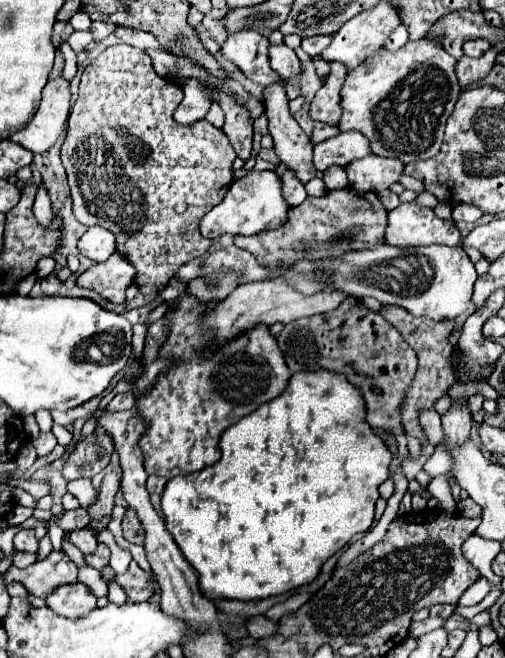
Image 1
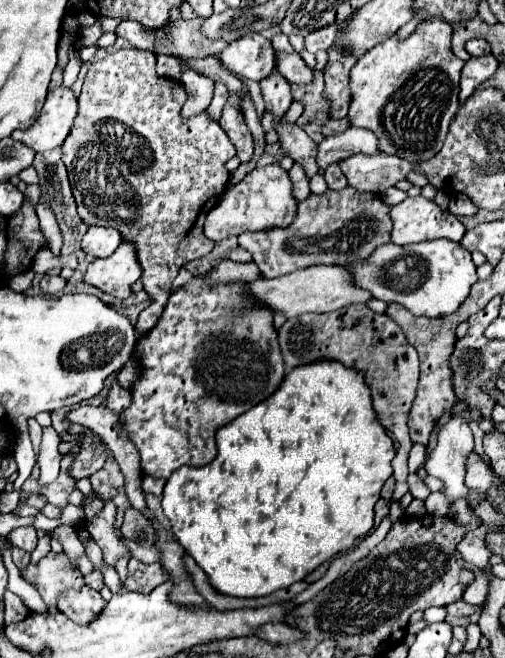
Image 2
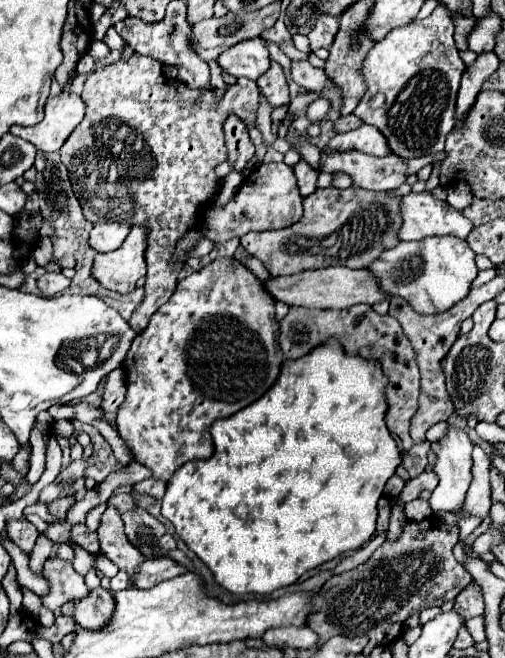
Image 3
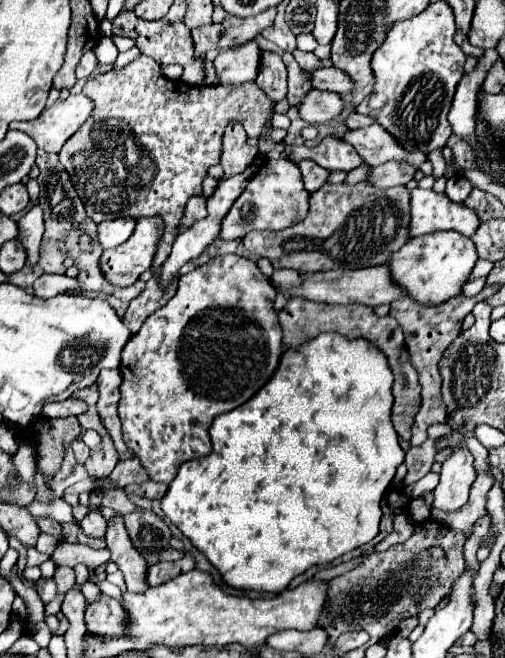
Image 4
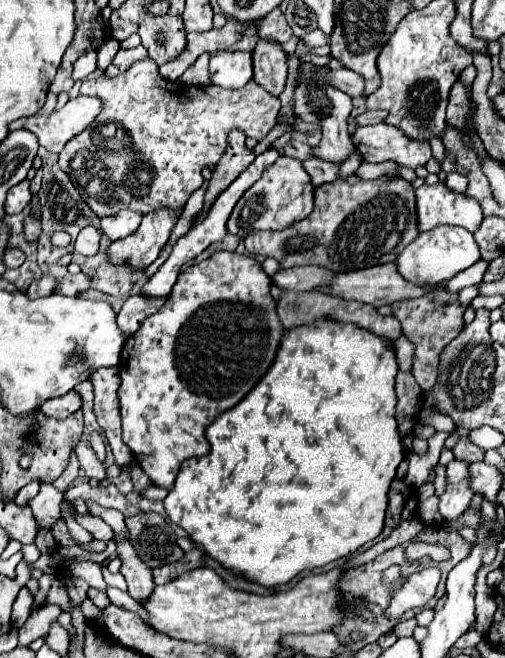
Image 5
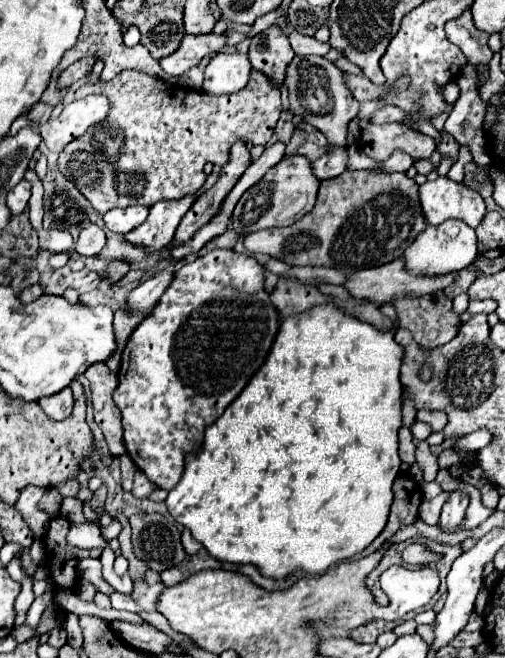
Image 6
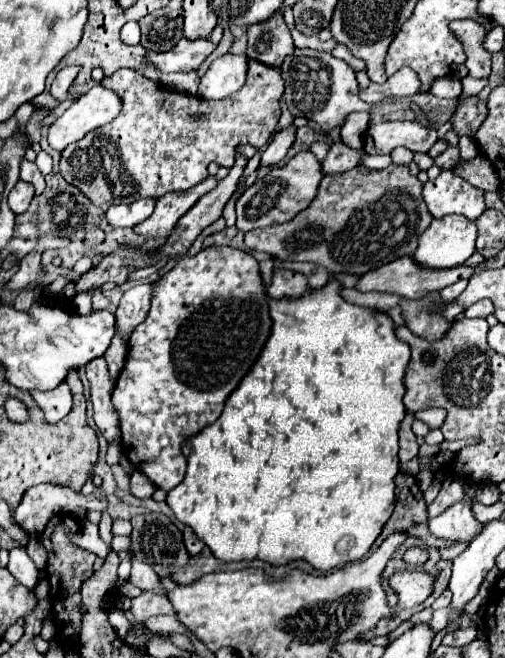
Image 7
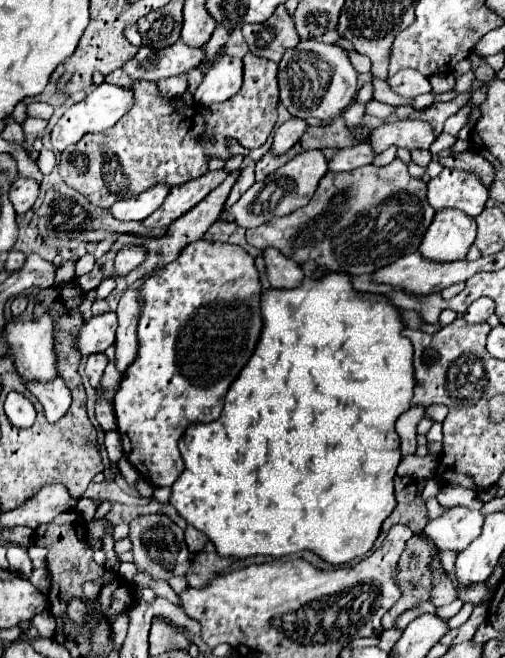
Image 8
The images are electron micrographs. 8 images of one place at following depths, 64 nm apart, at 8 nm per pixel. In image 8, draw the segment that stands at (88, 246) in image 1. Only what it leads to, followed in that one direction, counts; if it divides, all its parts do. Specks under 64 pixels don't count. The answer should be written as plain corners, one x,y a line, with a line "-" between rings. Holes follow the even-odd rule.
156,184
156,188
150,188
150,192
142,192
140,196
136,196
132,200
116,202
110,208
110,214
116,220
122,220
122,222
128,222
128,220
144,220
156,208
160,208
160,204
164,202
164,196
166,194
168,194
168,188
164,188
164,184

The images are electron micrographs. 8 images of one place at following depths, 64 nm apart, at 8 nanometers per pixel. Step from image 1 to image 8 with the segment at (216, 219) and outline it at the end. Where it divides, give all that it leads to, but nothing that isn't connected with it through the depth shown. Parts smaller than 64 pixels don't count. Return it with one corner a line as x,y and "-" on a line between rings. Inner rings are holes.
308,150
304,154
298,154
286,166
268,174
264,182
256,182
252,188
248,188
240,196
240,200
230,208
230,214
236,218
236,224
244,230
258,228
260,224
266,224
276,216
288,216
294,210
298,210
310,202
310,198
314,196
314,192
318,188
320,178
326,172
328,172
328,164
320,150

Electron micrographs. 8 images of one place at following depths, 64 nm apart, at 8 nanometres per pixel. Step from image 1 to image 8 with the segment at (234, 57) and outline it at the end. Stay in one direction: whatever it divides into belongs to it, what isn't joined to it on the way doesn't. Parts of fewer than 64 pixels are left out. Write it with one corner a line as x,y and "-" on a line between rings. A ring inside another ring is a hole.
222,56
206,74
204,82
194,92
194,102
208,106
232,98
242,86
242,60

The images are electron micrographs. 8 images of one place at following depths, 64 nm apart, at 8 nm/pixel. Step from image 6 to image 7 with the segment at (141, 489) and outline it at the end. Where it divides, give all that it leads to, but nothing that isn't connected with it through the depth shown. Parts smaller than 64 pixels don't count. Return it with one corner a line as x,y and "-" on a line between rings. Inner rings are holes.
134,472
132,474
132,478
130,478
130,482
132,482
132,486
130,486
130,492
132,492
132,496
136,496
136,498
150,498
152,496
152,492
156,490
156,486
142,474
142,472

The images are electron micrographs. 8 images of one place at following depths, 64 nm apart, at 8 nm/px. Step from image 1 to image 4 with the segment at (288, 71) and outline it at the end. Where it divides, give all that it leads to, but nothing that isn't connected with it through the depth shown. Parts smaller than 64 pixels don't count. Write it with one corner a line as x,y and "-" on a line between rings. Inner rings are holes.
314,68
306,72
310,86
318,90
328,90
328,92
338,92
338,94
348,94
352,90
352,82
344,72
336,68

